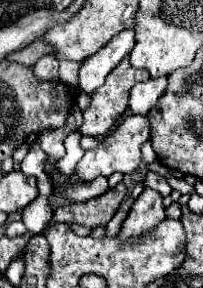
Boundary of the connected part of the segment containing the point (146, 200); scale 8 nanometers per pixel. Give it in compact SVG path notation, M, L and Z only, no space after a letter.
M143 189L143 193L131 205L131 211L121 227L121 237L133 237L151 231L165 219L165 207L161 193L153 189Z

